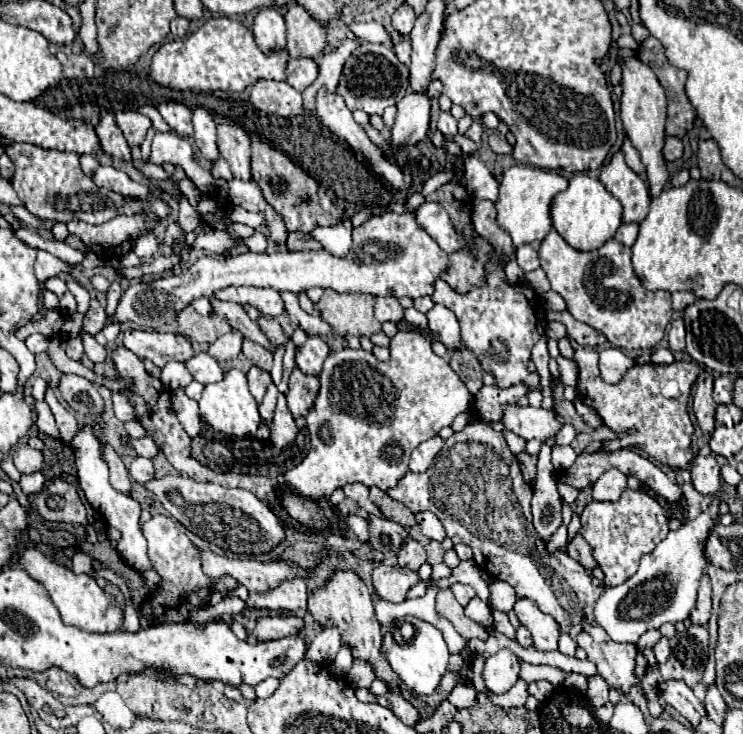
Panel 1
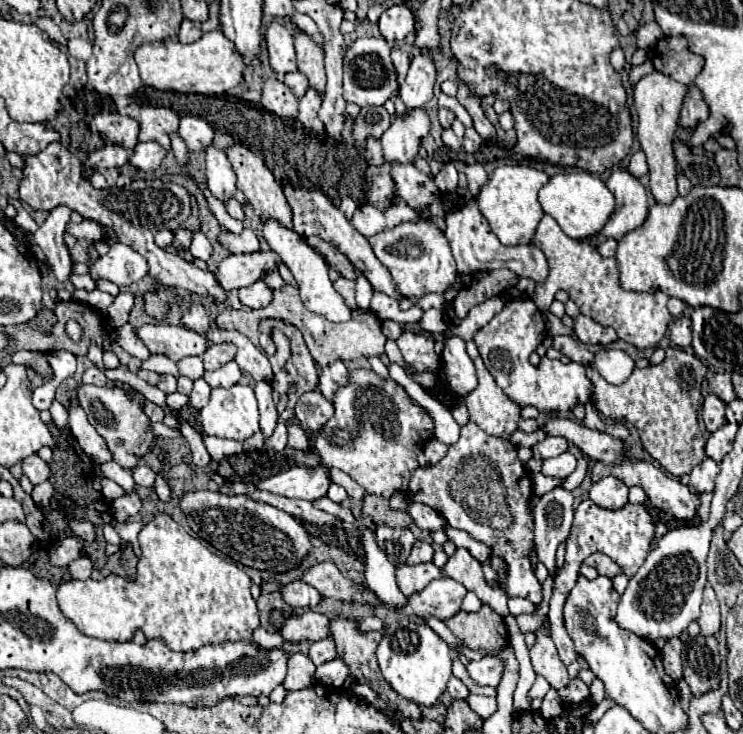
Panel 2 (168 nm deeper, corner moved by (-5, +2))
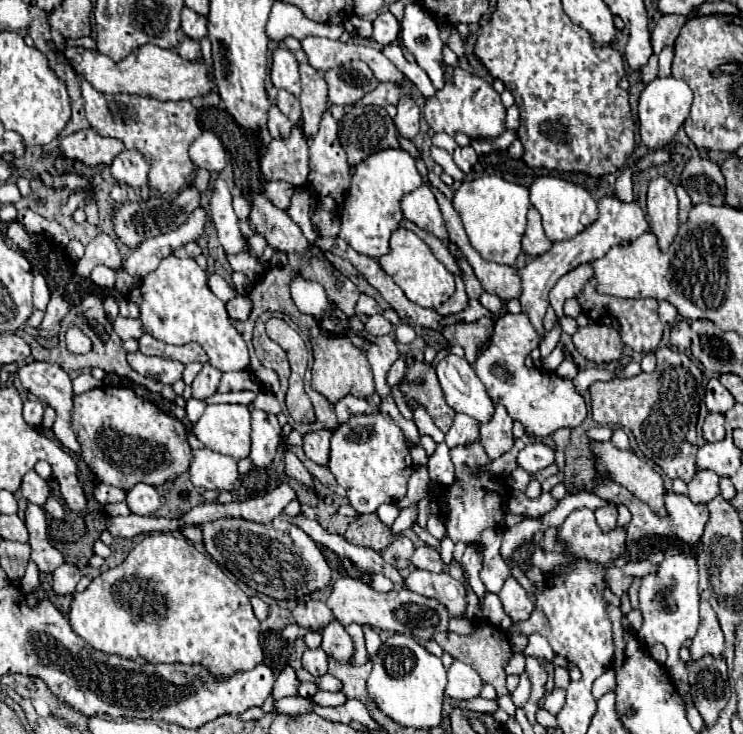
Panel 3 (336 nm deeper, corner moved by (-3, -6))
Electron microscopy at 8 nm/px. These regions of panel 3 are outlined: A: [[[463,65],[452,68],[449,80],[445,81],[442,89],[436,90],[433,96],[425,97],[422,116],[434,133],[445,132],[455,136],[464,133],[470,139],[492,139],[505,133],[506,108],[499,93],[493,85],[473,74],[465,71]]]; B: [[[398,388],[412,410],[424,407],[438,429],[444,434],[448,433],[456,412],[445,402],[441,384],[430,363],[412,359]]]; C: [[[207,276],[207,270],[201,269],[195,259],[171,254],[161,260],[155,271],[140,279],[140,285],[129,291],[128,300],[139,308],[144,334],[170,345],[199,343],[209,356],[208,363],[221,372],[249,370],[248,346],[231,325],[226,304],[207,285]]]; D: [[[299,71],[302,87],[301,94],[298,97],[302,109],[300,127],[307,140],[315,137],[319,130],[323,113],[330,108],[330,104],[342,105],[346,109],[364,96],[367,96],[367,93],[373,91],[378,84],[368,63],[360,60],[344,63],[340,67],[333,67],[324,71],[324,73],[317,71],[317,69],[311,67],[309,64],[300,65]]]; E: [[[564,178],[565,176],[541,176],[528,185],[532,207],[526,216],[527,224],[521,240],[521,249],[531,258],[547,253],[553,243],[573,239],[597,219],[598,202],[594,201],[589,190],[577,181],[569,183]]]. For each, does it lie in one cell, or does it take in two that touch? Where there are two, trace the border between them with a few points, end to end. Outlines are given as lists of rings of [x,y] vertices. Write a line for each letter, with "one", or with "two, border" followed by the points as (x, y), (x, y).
A: one
B: one
C: one
D: two, border (323, 73), (322, 78), (327, 85), (327, 95), (330, 103)
E: two, border (532, 207), (539, 214), (544, 233), (553, 242)

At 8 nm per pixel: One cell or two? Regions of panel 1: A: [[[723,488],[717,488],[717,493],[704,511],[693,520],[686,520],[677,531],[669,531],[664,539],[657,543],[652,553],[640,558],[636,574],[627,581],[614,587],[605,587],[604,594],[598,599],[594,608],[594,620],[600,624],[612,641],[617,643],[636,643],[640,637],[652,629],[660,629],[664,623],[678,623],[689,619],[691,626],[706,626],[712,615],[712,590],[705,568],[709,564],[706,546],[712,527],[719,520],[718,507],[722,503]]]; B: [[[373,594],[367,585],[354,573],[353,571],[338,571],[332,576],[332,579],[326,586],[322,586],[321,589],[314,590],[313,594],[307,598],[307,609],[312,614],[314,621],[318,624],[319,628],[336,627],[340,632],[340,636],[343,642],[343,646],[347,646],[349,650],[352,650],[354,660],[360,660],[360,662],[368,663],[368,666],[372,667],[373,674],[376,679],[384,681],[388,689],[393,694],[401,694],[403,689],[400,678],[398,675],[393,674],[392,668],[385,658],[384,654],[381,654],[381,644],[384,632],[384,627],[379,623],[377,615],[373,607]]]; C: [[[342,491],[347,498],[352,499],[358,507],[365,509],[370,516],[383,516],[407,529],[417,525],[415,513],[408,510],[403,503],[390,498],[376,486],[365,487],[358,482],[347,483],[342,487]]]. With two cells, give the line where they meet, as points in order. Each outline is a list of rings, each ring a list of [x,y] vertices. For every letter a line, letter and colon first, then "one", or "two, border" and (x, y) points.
A: two, border (704, 574), (699, 578), (695, 604), (689, 612), (688, 618)
B: one
C: two, border (369, 487), (368, 497), (380, 511), (381, 515)

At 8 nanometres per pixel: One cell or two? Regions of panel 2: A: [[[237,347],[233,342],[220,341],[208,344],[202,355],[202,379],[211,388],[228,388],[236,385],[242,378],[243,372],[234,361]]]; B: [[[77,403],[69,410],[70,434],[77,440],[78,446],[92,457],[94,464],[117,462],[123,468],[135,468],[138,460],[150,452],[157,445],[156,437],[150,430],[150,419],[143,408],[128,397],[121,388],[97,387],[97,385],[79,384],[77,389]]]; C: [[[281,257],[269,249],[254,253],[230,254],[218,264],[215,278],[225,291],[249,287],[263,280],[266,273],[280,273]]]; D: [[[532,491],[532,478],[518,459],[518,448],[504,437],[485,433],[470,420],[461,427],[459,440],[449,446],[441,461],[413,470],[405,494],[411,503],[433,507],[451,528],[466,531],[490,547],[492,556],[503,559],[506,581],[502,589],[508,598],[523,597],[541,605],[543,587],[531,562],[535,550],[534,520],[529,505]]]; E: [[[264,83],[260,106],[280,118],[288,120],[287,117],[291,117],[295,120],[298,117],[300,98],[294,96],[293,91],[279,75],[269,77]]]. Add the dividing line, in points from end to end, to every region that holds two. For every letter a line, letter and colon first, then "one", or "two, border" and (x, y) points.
A: two, border (233, 360), (229, 360), (214, 369), (203, 370)
B: two, border (76, 404), (84, 411), (92, 427), (105, 441), (106, 447), (112, 454), (114, 461)
C: one
D: one
E: one

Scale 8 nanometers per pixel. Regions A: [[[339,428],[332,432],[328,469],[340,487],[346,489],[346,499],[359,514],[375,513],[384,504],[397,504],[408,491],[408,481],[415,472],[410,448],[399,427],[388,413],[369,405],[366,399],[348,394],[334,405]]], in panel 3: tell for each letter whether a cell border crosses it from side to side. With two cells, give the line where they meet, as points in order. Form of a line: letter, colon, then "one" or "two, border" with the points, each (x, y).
A: two, border (379, 411), (352, 415), (339, 424)

